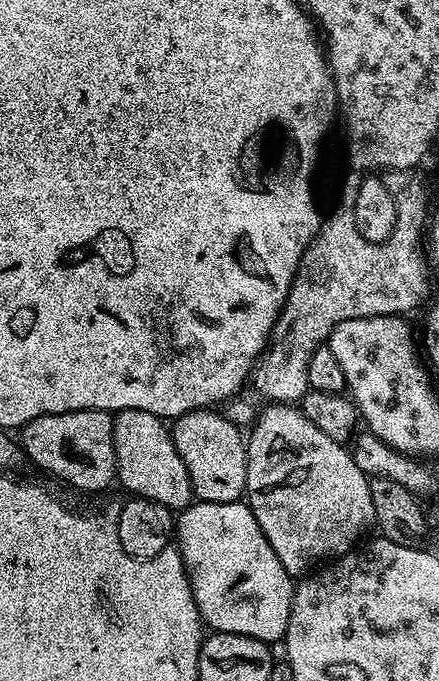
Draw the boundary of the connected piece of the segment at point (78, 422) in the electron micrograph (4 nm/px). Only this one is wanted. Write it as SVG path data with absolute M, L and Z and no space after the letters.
M87 408L66 414L46 414L34 418L25 424L18 440L24 449L24 455L40 468L48 468L52 476L65 480L72 488L81 488L84 492L100 492L108 483L116 480L116 455L114 454L113 413Z

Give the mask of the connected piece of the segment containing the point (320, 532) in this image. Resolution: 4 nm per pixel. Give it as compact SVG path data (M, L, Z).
M275 402L267 407L257 415L252 436L250 432L246 440L246 503L258 518L266 542L274 546L278 562L291 576L300 578L321 562L353 551L356 539L375 525L370 480L354 466L351 451L341 441L326 438L299 407Z

